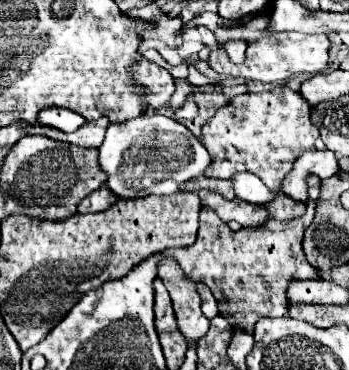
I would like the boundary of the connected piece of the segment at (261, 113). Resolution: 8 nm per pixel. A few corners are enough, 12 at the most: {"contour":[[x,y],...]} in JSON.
{"contour":[[285,86],[235,96],[203,126],[205,177],[251,172],[275,192],[267,216],[283,196],[293,162],[315,150],[311,106]]}

